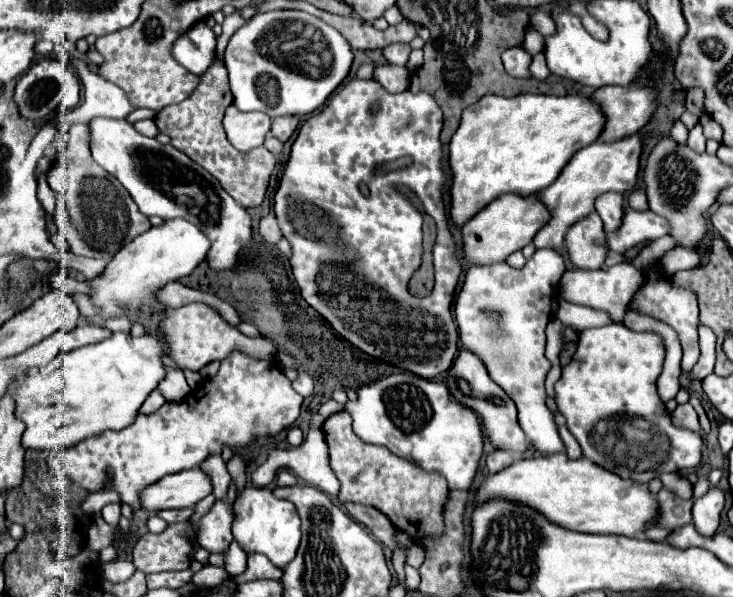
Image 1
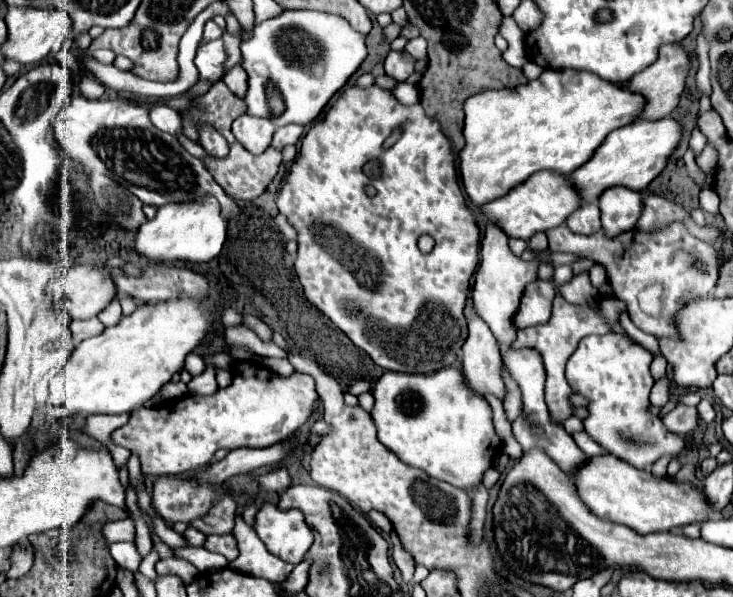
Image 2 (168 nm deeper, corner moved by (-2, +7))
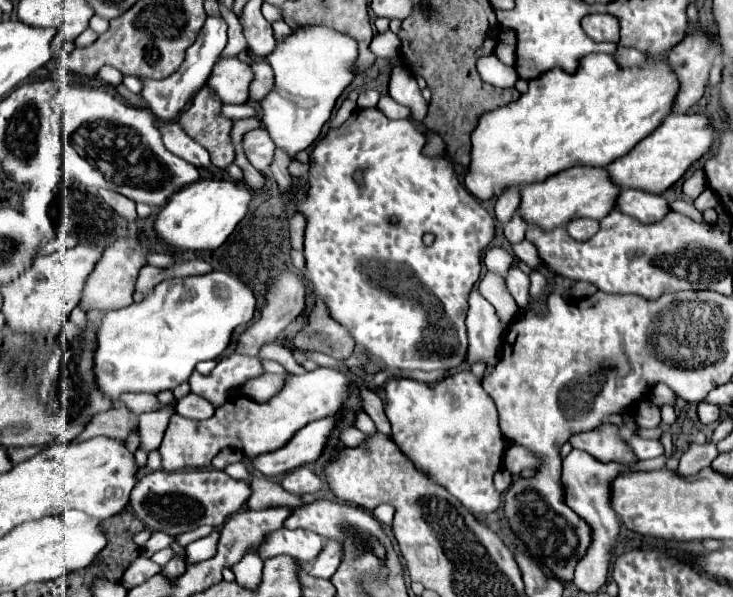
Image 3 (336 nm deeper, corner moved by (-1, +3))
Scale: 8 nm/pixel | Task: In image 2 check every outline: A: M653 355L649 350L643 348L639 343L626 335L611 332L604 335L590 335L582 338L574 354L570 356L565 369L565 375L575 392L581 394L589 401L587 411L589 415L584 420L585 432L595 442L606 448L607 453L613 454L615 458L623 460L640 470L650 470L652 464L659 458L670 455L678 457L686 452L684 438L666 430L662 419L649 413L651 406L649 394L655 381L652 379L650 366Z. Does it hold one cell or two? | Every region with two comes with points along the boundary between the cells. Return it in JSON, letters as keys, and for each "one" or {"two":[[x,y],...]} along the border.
{"A":"one"}

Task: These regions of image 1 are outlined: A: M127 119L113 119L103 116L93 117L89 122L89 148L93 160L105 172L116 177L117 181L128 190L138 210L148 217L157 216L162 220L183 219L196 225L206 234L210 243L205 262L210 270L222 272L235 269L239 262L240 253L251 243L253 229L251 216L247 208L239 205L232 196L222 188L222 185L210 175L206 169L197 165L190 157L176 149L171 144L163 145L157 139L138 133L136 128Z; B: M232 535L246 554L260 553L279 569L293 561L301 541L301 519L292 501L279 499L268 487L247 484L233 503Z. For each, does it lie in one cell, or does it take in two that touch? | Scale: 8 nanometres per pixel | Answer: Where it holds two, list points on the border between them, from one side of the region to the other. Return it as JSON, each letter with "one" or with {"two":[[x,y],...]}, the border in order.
{"A":"one","B":"one"}

